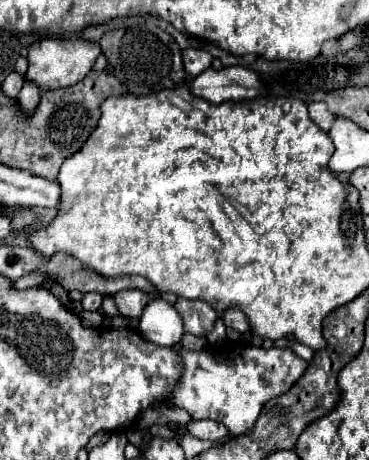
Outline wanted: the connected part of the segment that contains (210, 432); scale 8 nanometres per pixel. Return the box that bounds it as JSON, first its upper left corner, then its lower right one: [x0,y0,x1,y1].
[188,419,228,441]

